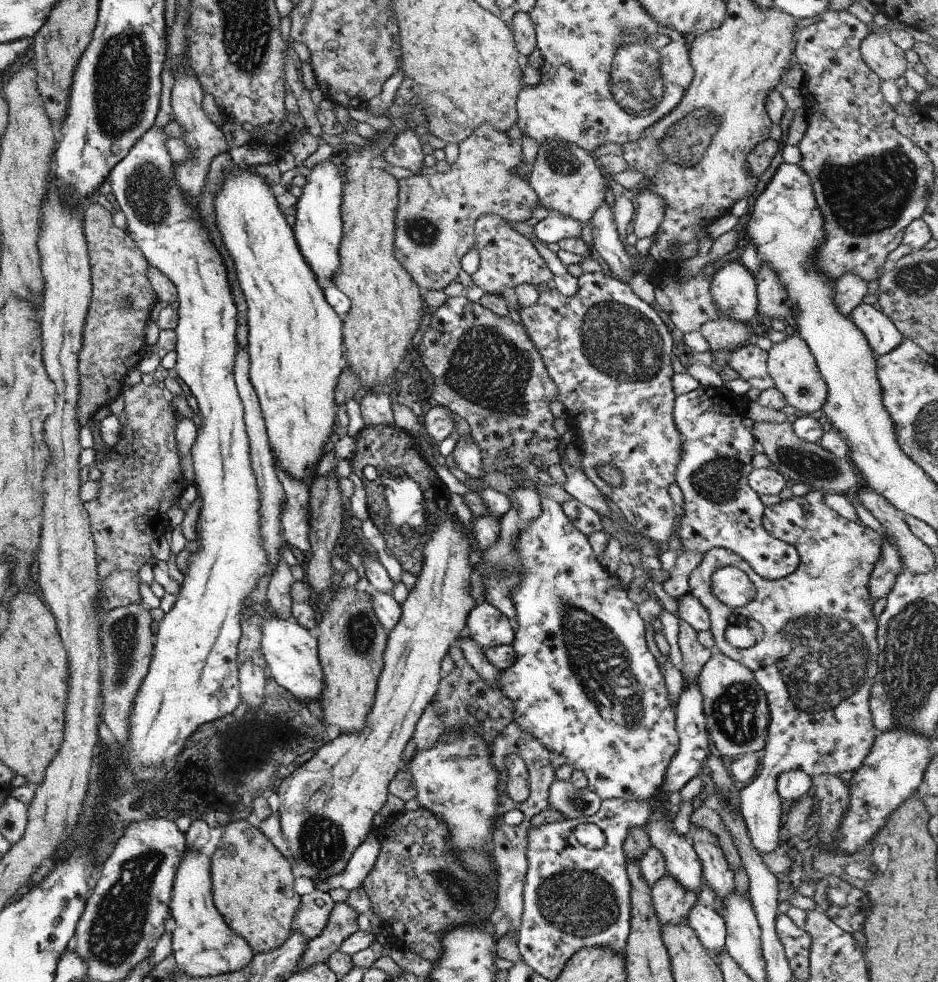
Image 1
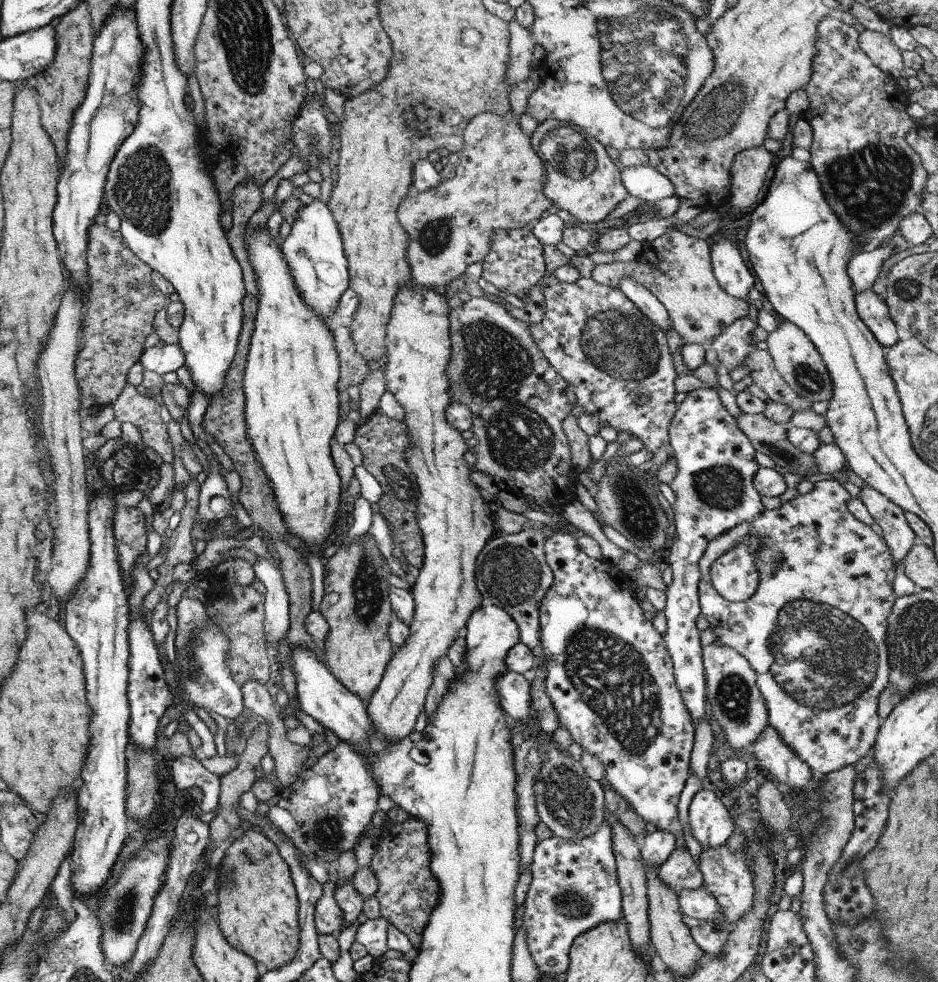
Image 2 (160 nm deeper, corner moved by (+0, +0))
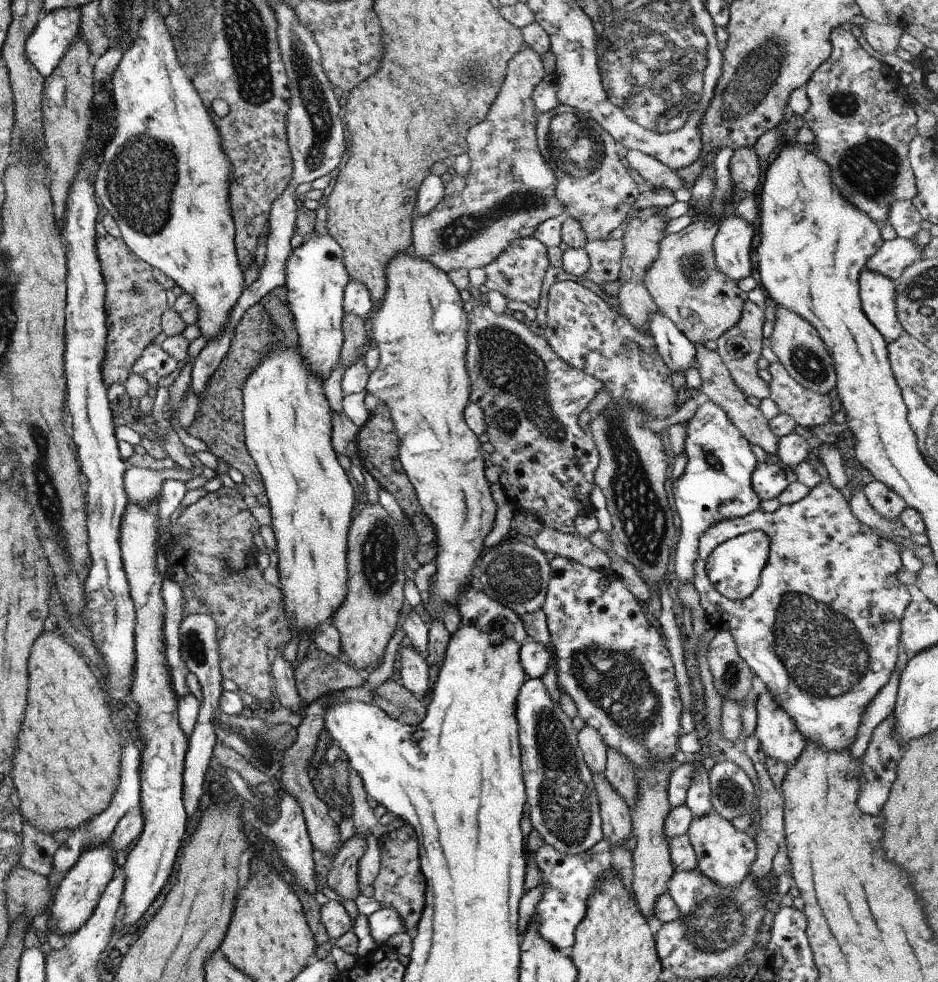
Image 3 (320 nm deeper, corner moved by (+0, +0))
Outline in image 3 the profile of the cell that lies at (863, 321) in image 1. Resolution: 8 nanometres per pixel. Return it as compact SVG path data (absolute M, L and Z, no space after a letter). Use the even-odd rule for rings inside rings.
M863 268L858 276L858 295L865 318L886 342L899 338L903 330L895 310L895 281Z

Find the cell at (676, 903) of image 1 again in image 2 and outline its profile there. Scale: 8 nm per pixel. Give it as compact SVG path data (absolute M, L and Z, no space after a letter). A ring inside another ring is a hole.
M674 848L669 858L659 866L657 878L669 886L675 894L681 890L695 890L702 887L702 875L689 856L686 848Z

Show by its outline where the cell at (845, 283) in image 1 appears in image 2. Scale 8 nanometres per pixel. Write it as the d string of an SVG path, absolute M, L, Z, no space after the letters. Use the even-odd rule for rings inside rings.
M889 243L887 246L877 247L872 252L861 251L849 258L845 272L849 276L855 295L871 289L883 262L894 253L895 246L893 243Z

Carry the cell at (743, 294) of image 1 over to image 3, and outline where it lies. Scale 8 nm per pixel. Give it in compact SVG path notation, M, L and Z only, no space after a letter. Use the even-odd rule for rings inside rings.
M733 211L717 227L712 244L716 267L726 278L737 282L751 272L751 240L755 230Z

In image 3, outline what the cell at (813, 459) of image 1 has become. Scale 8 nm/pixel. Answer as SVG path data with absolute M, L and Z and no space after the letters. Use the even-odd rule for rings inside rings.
M699 343L694 344L694 349L694 362L696 363L701 379L701 386L698 389L701 397L714 402L719 408L722 408L727 418L733 423L733 426L739 430L748 443L759 446L759 448L767 454L775 455L778 438L769 428L768 420L763 417L758 408L747 403L747 400L745 400L746 396L734 383L730 372L727 370L719 354L717 354L717 351L715 349L709 350Z

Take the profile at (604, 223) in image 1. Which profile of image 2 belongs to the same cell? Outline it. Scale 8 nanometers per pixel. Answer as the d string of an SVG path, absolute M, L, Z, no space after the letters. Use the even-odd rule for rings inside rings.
M623 276L619 278L617 289L630 301L637 310L641 310L649 322L653 322L663 333L671 328L671 322L667 318L665 308L657 301L657 298L646 290L636 278Z

